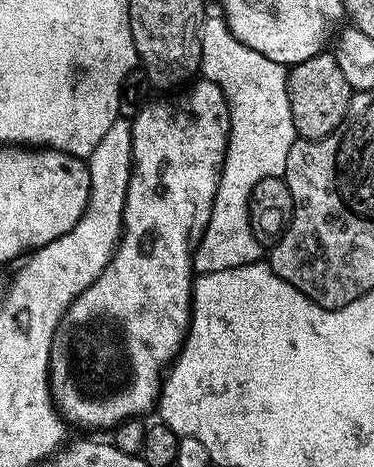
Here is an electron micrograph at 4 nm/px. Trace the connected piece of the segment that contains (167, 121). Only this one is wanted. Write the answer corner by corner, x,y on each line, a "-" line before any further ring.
195,80
190,83
176,98
167,98
164,102
151,102
148,106
143,106
139,110
139,115
133,118
131,122
131,136
132,136
132,152
131,152
131,179
129,180
129,188
125,196
125,212
123,213
123,234
119,237
119,244
115,247
115,255
109,260
109,264
101,272
101,276
97,276
97,280
93,284
89,284
89,288
85,288
73,300
73,304
68,308
66,314
63,315
63,320
59,324
58,330
55,331
55,338
51,341
51,398
55,404
55,409
63,415
68,423
76,422
79,426
88,426
91,430
107,430
119,425
127,418
138,418
146,415
146,410
156,405
159,401
159,388
163,385
165,377
165,367
174,362
175,355
178,354
179,349
183,346
183,341
187,338
187,328
191,325
191,288
193,285
193,259
195,256
195,246
201,240
201,236
205,232
205,228
209,224
209,216
213,212
213,200
217,196
217,184
219,177
223,171
223,161
225,160
225,152
227,151
227,137
231,135
231,113
227,107
225,96
221,92
221,88
216,82
208,82
206,80

